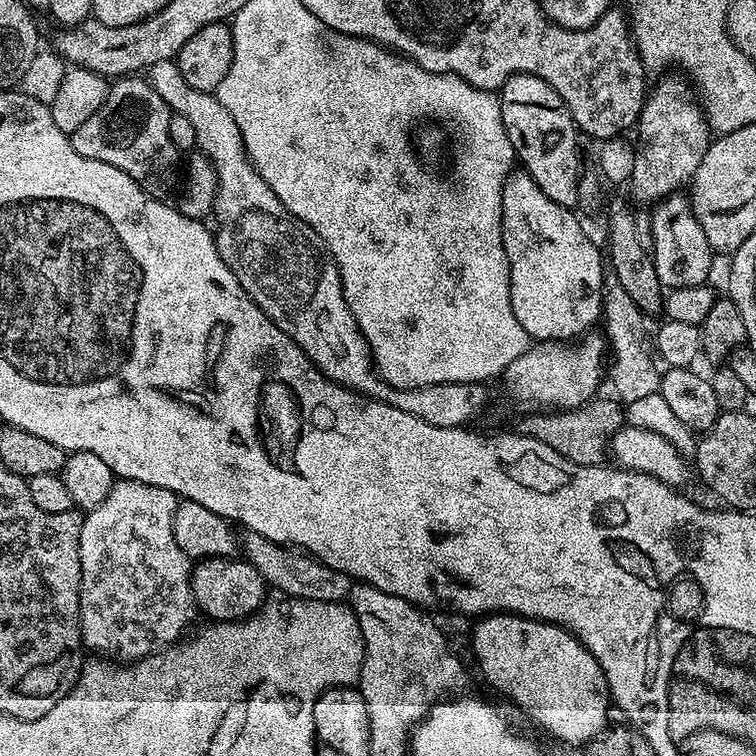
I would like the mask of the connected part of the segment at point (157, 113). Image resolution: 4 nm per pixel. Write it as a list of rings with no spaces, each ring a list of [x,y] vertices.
[[[120,78],[109,87],[102,106],[98,106],[94,115],[87,122],[82,122],[82,126],[78,126],[76,132],[71,133],[70,139],[74,150],[78,150],[82,158],[94,158],[98,162],[118,166],[118,170],[134,178],[136,185],[148,197],[164,198],[167,197],[167,192],[171,190],[172,183],[176,180],[176,157],[178,157],[178,151],[170,140],[171,116],[172,113],[169,112],[166,102],[158,98],[156,91],[148,85],[147,79]]]

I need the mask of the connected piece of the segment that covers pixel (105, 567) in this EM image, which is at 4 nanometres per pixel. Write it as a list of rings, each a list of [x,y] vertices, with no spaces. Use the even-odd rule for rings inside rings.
[[[117,479],[110,494],[106,494],[106,502],[102,502],[96,508],[87,509],[80,535],[80,639],[85,649],[93,648],[96,651],[93,653],[103,654],[116,662],[143,660],[145,656],[163,652],[165,648],[177,643],[187,633],[184,631],[191,626],[192,619],[198,616],[196,600],[192,597],[193,565],[190,563],[190,557],[178,546],[178,542],[174,542],[174,510],[177,503],[176,493],[162,486]]]

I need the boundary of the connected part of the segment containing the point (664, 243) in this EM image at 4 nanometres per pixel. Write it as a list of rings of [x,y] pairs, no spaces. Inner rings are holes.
[[[684,194],[665,196],[652,212],[652,244],[650,255],[654,270],[665,289],[685,288],[709,283],[714,253],[698,226],[698,218],[692,212],[689,197]]]

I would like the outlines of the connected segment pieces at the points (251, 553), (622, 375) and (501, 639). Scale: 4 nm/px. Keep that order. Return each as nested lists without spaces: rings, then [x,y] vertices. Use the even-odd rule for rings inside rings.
[[[245,531],[242,536],[242,556],[248,563],[262,574],[265,585],[269,589],[277,588],[285,597],[293,600],[330,600],[340,602],[348,592],[349,577],[343,572],[335,572],[320,560],[314,559],[303,550],[291,546],[275,544],[270,538],[262,538],[262,534]]]
[[[608,268],[603,274],[603,286],[601,288],[601,315],[602,328],[605,328],[604,336],[607,347],[610,351],[610,363],[608,366],[608,380],[612,382],[612,388],[615,393],[613,395],[625,405],[643,399],[645,396],[659,393],[660,378],[662,375],[661,369],[658,370],[654,364],[655,359],[651,349],[646,348],[646,340],[644,338],[644,330],[647,320],[644,313],[638,306],[635,306],[634,300],[630,298],[630,294],[623,289],[622,284],[618,281],[618,276]]]
[[[493,612],[485,614],[475,621],[476,624],[472,628],[472,652],[476,655],[476,664],[480,667],[480,672],[484,675],[484,680],[496,692],[501,692],[504,696],[509,696],[530,719],[536,724],[541,724],[550,735],[556,740],[561,740],[564,744],[577,744],[583,746],[588,744],[599,736],[601,732],[609,727],[608,721],[608,704],[610,708],[610,693],[608,691],[608,683],[604,677],[602,666],[598,666],[598,662],[594,658],[594,654],[590,654],[590,650],[586,650],[586,646],[582,646],[582,642],[574,634],[570,634],[565,628],[560,628],[557,624],[548,624],[545,620],[531,620],[529,616],[515,616],[512,612]]]

